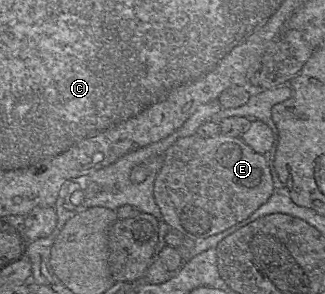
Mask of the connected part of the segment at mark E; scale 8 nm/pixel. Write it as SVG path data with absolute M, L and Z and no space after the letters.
M197 134L182 137L170 146L165 154L162 167L154 181L154 199L162 219L171 229L193 240L203 239L220 233L247 219L274 193L272 176L263 154L256 153L241 137L218 134L200 137Z

